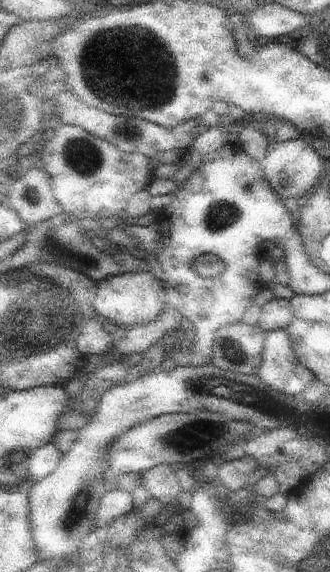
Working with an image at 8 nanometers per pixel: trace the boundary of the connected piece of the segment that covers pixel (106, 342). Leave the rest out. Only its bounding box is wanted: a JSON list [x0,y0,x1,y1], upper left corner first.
[76,317,116,358]

